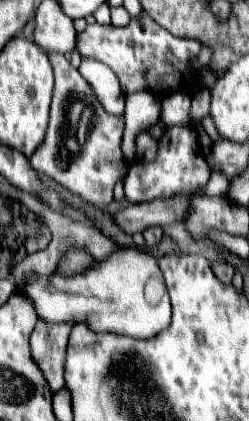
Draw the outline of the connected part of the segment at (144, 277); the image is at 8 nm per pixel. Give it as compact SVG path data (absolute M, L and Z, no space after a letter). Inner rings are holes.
M123 248L111 254L107 260L99 262L93 270L85 270L83 274L77 274L73 278L61 278L61 276L31 278L29 284L23 286L21 290L25 290L25 294L31 296L37 308L37 316L47 322L67 322L67 320L87 322L93 330L115 332L131 338L157 336L171 324L171 300L159 264L151 254L139 252L137 248Z

